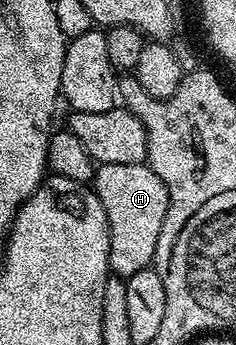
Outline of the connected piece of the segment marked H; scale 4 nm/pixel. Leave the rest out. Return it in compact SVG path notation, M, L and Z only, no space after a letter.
M147 163L99 165L93 171L90 187L96 193L102 210L108 219L108 271L113 277L127 278L138 270L149 267L156 259L158 234L162 234L162 222L168 209L168 191Z

